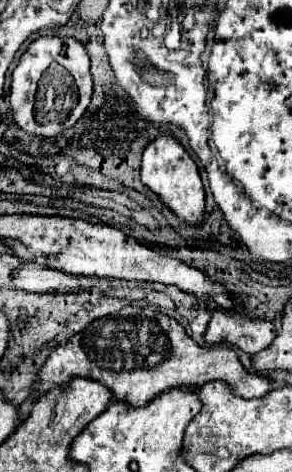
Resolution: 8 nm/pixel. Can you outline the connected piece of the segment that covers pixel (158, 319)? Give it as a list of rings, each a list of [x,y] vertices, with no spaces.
[[[126,306],[112,316],[98,318],[88,328],[84,328],[84,332],[72,336],[70,340],[66,340],[58,348],[54,348],[38,374],[38,382],[34,384],[34,390],[38,394],[48,392],[54,386],[66,384],[72,376],[86,376],[86,378],[98,380],[114,392],[116,400],[126,400],[132,406],[144,406],[156,394],[160,394],[162,390],[174,388],[174,386],[182,386],[182,384],[200,386],[200,384],[206,384],[212,380],[228,382],[232,386],[232,390],[242,398],[260,398],[274,388],[272,386],[274,382],[268,376],[246,372],[246,368],[242,366],[242,362],[238,360],[238,356],[232,348],[222,348],[222,346],[202,348],[194,338],[190,338],[186,334],[184,326],[178,320],[174,320],[162,312],[156,312],[152,308],[142,308],[142,306]]]

